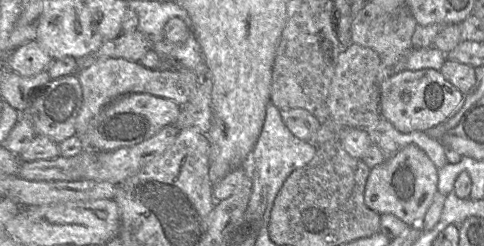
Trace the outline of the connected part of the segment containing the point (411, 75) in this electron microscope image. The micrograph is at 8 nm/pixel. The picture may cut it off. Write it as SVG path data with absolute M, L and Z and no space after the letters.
M403 70L381 84L380 114L401 133L425 132L453 115L464 96L439 70Z

